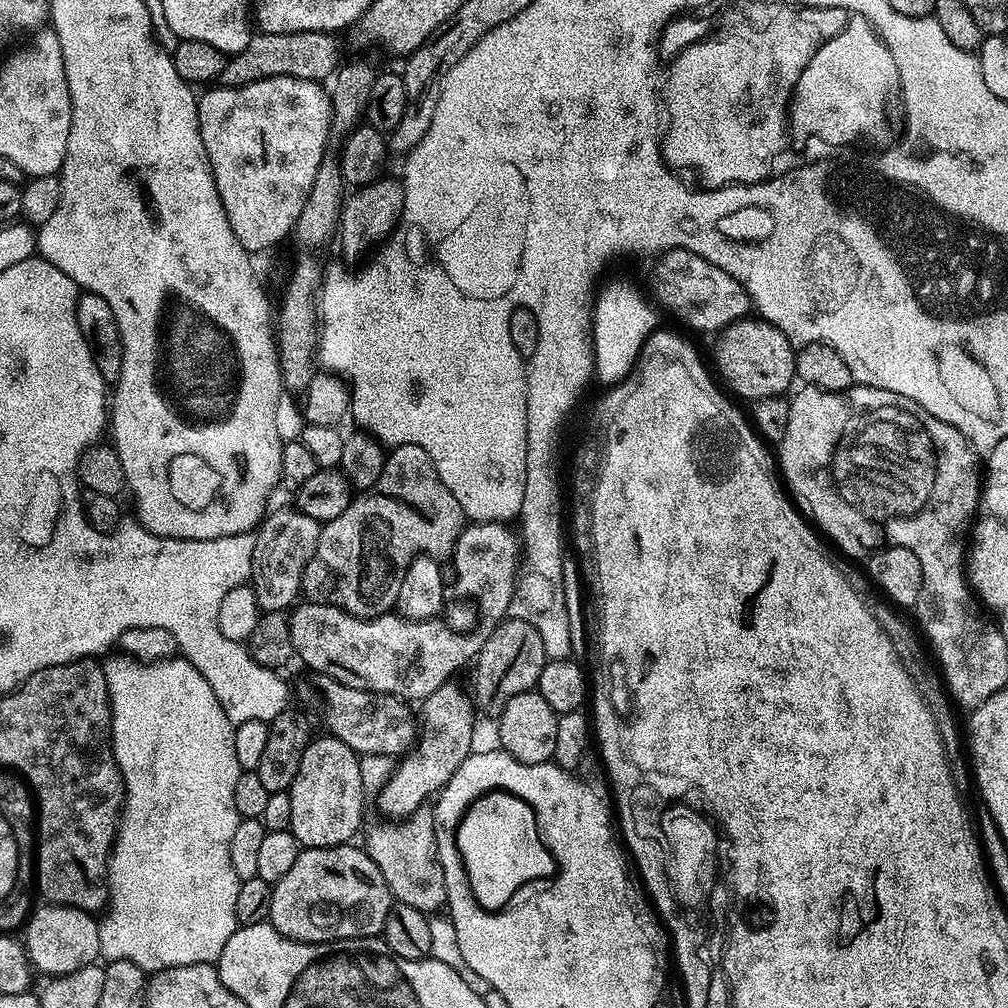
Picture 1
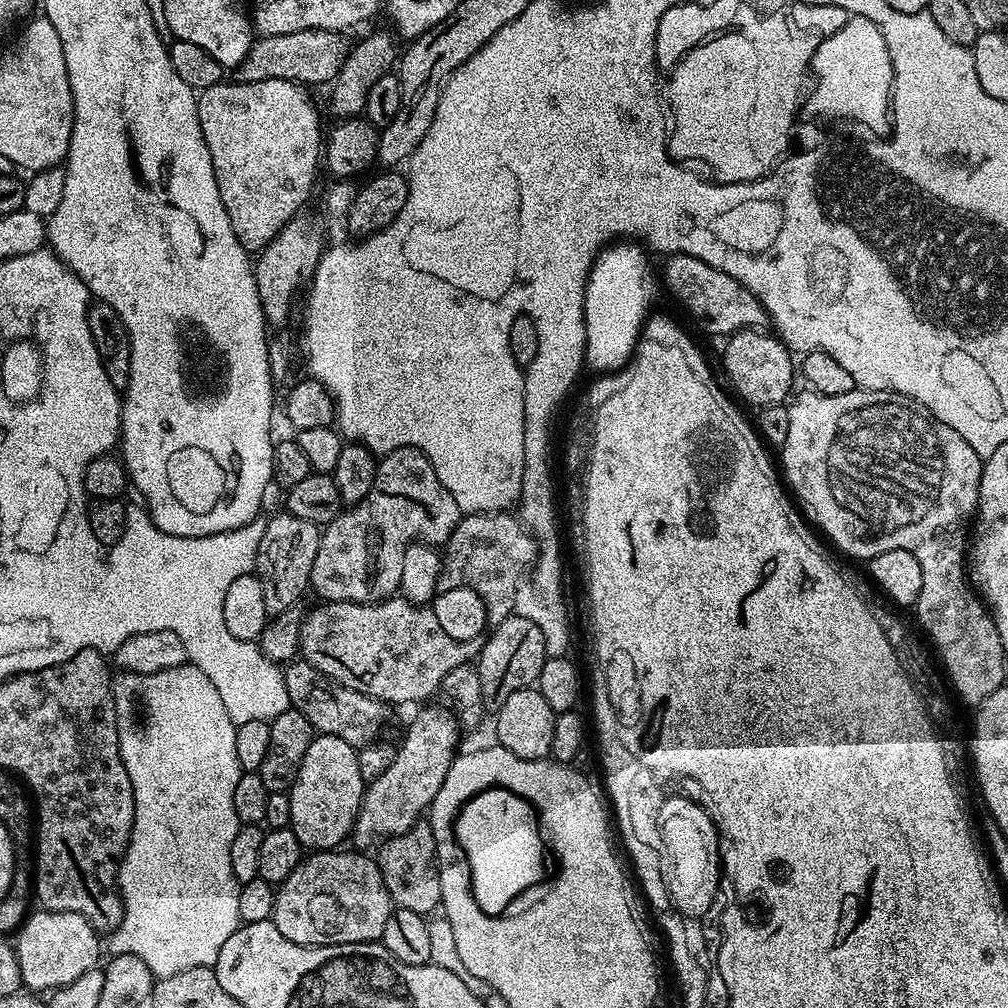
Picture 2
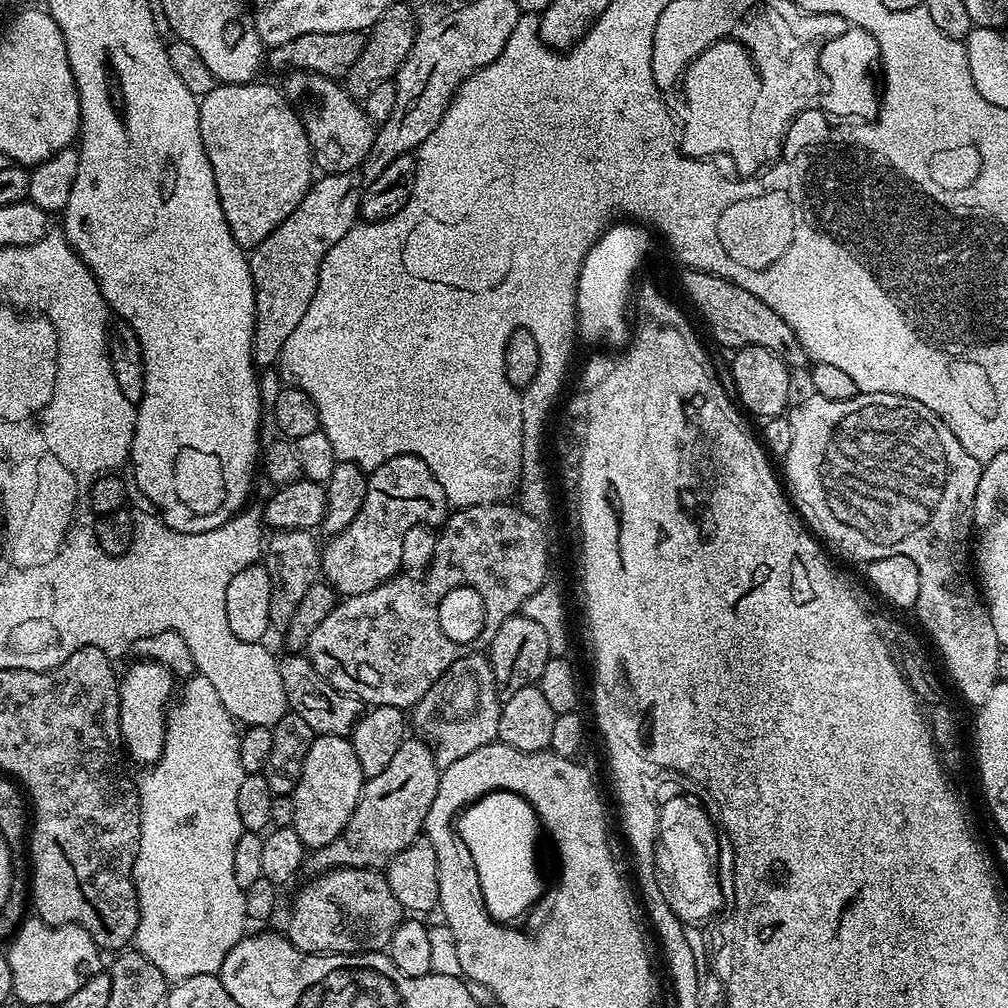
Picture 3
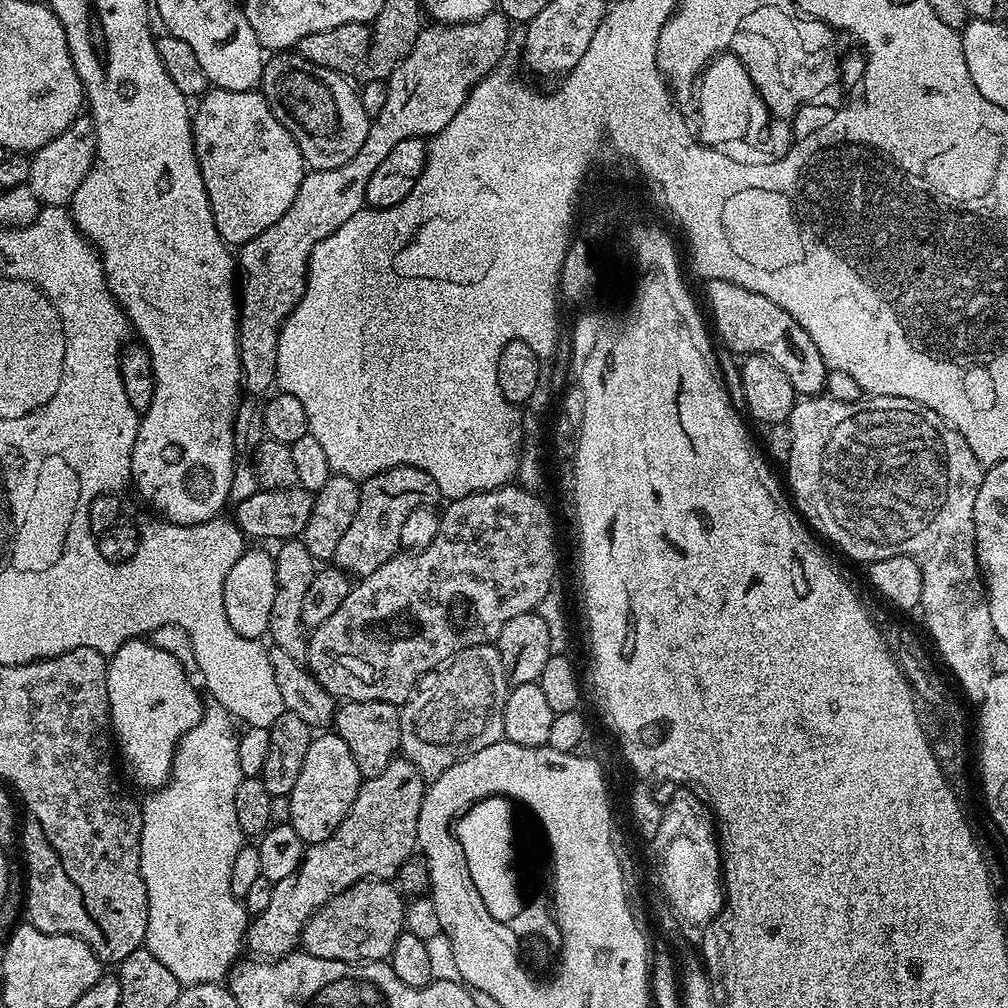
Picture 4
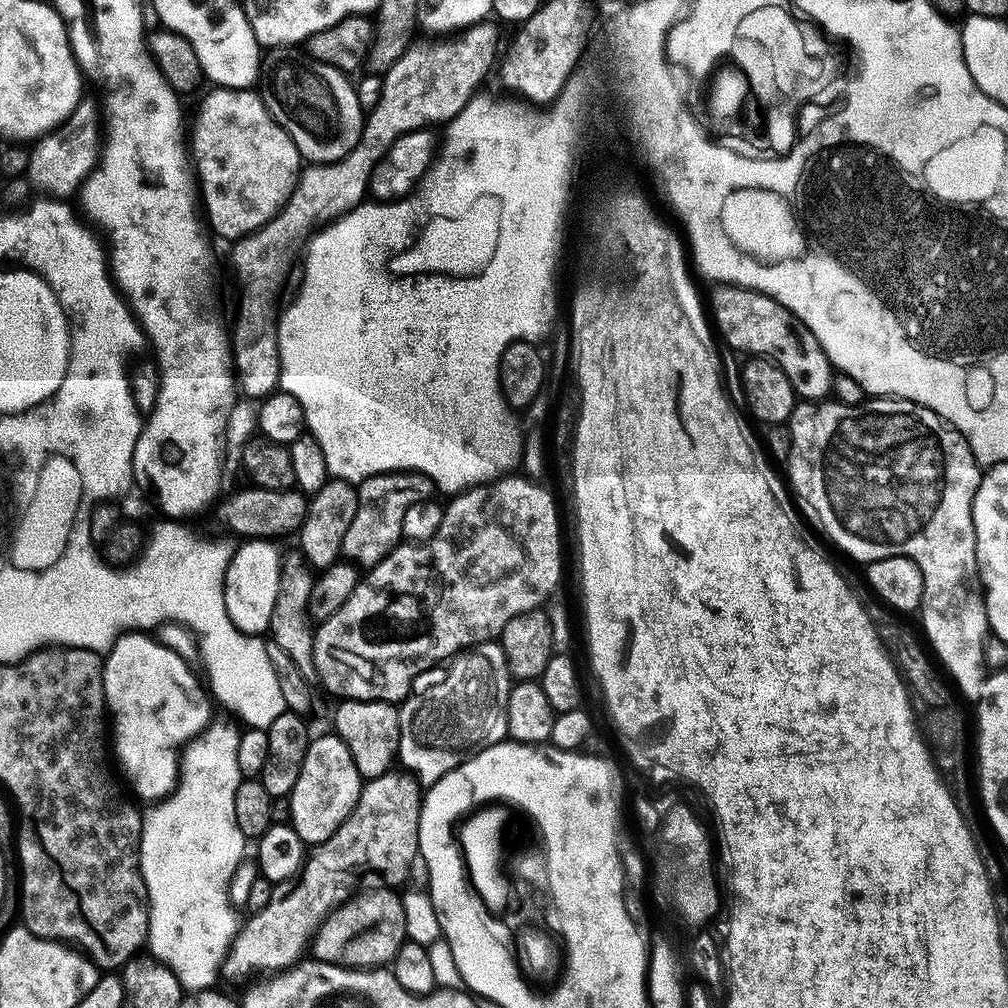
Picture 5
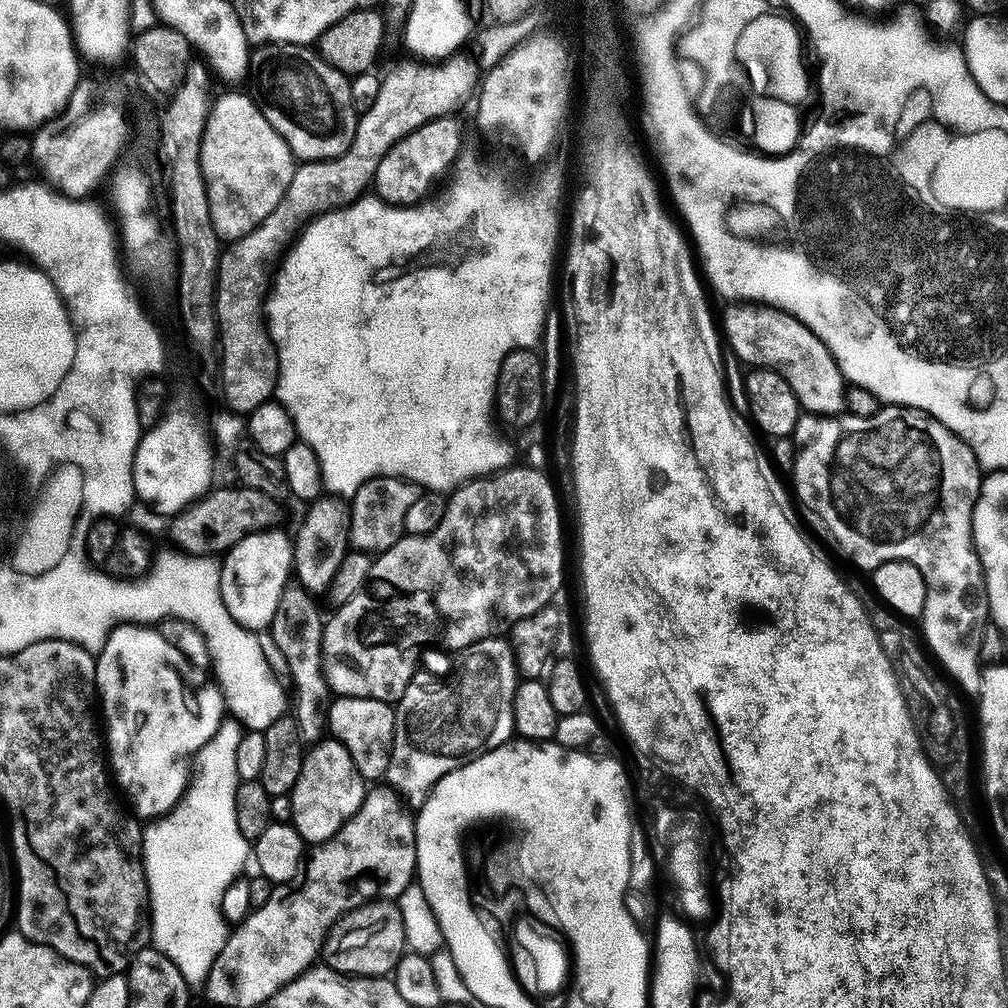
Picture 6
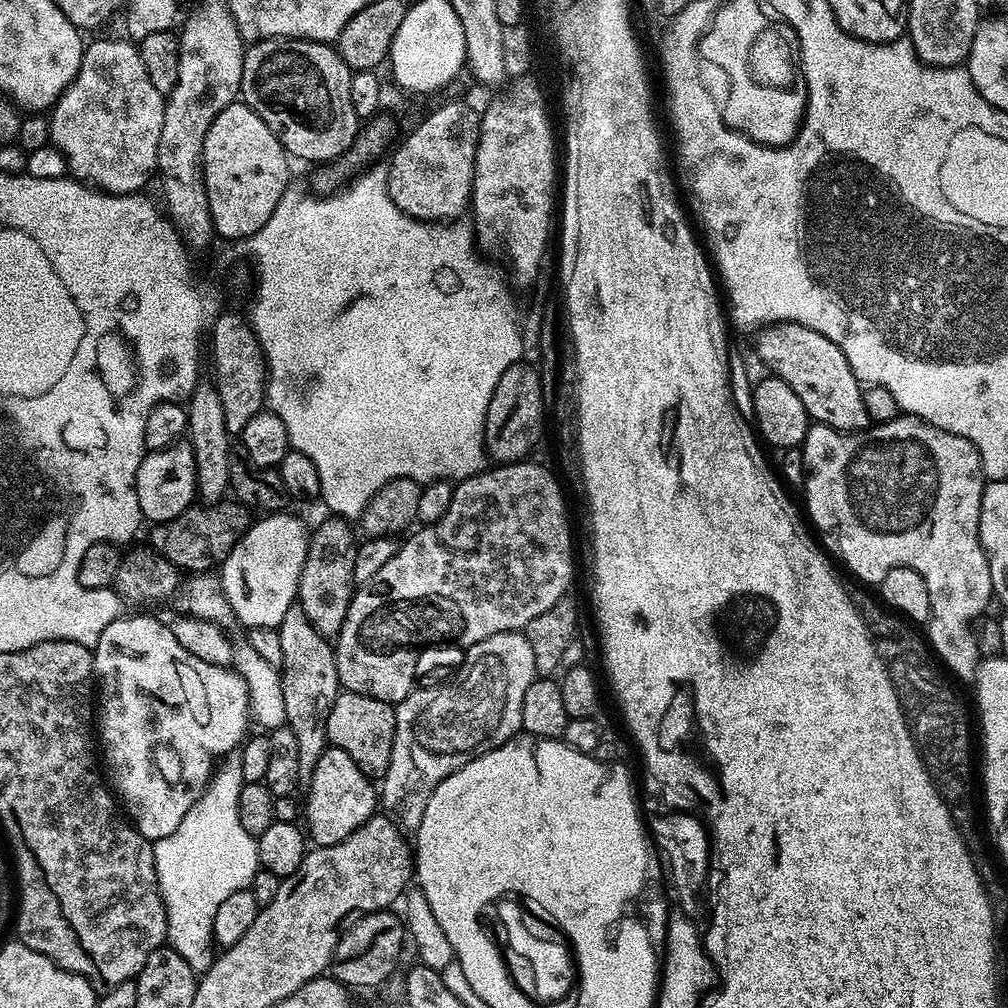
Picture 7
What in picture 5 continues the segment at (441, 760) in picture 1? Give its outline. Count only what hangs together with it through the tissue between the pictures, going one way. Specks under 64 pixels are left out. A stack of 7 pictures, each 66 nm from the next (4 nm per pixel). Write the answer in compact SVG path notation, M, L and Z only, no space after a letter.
M396 775L367 781L346 822L342 822L326 842L311 849L297 875L273 887L270 902L266 902L262 910L251 913L249 920L239 925L220 967L223 979L236 984L251 972L276 974L291 968L309 951L324 919L338 905L357 895L363 880L369 880L369 885L381 884L393 890L401 887L399 884L412 872L412 863L418 860L422 796L407 775Z

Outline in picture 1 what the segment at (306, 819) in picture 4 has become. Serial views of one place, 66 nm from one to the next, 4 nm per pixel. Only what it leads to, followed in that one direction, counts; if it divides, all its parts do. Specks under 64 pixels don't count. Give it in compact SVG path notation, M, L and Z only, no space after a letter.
M317 735L306 746L306 754L302 754L302 762L298 766L298 778L294 778L287 791L290 798L290 831L294 838L298 838L301 849L333 848L355 841L356 831L364 820L366 797L362 790L360 756L336 736L323 735Z

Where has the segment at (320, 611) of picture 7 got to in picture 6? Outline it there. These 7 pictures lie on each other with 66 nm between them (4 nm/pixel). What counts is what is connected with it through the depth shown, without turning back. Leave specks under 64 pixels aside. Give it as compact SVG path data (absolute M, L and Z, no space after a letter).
M331 494L321 495L320 499L313 500L307 505L308 513L300 524L300 529L294 532L294 543L292 546L292 562L294 565L294 576L300 587L313 594L327 593L332 585L332 579L338 574L338 568L342 566L342 558L350 551L350 518L352 510L347 499Z

